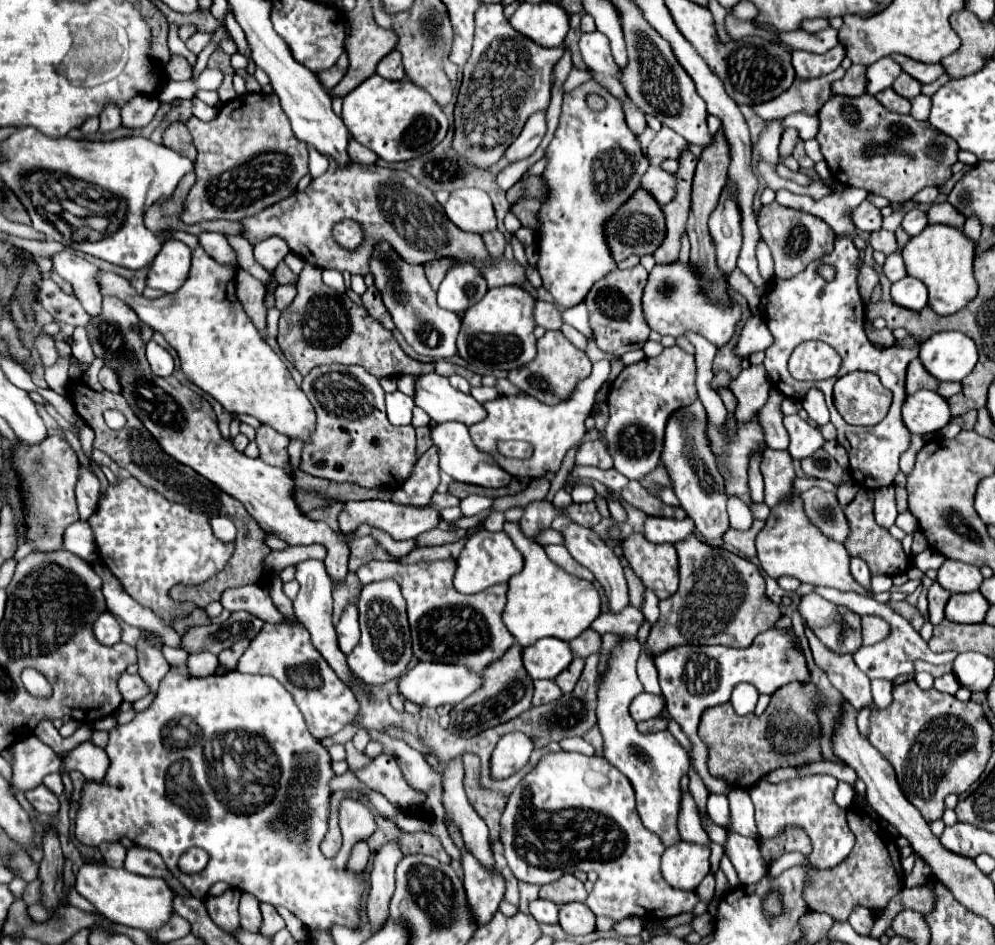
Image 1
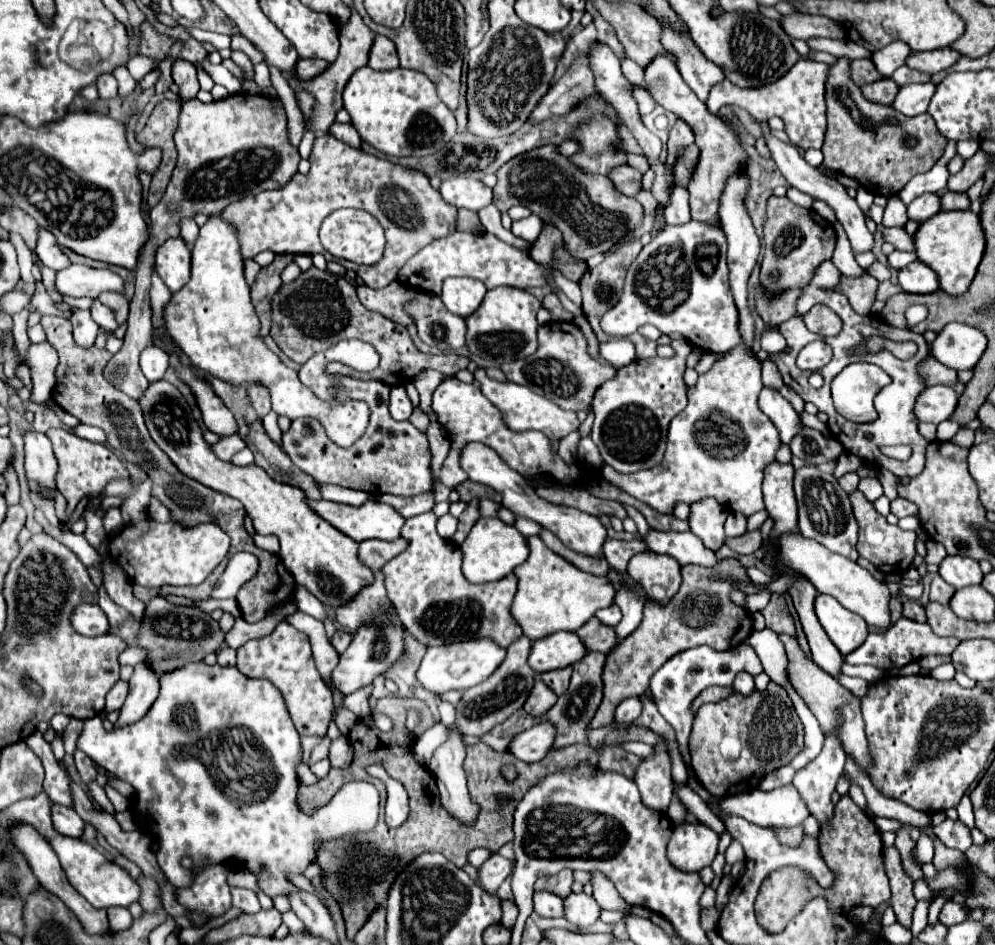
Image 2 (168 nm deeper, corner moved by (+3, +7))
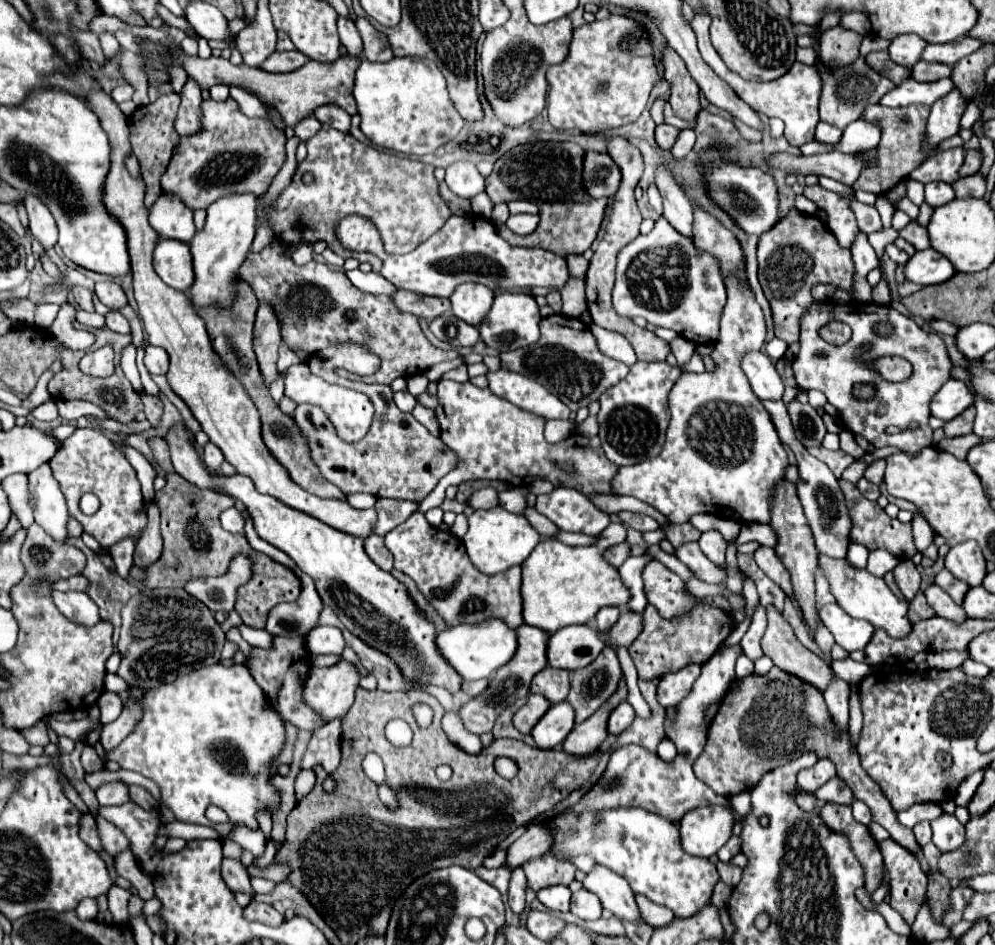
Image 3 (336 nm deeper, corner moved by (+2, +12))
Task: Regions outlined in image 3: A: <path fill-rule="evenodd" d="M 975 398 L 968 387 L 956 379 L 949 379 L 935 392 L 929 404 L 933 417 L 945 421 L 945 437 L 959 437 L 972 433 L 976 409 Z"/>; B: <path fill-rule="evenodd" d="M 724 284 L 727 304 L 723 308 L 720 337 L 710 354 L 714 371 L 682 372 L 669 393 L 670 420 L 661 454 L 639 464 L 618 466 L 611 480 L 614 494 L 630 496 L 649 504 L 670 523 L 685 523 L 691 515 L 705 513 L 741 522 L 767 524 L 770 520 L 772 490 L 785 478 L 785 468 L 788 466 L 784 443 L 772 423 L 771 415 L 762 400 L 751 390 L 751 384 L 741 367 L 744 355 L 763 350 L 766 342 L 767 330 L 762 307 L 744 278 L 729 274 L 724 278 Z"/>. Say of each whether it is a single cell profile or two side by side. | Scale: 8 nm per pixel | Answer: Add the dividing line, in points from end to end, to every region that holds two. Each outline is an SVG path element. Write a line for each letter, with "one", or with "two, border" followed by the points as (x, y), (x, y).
A: two, border (973, 405), (971, 404), (946, 422)
B: one

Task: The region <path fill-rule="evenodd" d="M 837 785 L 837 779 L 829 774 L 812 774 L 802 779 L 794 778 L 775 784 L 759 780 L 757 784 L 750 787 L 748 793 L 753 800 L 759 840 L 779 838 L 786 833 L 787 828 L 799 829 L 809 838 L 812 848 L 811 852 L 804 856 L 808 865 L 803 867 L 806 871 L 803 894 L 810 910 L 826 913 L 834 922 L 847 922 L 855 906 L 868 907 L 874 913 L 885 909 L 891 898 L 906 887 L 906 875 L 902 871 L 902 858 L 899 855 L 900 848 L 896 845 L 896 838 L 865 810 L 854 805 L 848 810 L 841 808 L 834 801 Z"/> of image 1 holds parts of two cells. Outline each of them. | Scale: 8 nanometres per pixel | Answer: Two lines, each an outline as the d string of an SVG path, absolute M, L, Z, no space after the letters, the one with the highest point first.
M812 774L775 784L759 780L748 790L753 800L759 840L779 838L786 833L787 828L796 828L805 833L812 845L811 852L804 856L808 865L828 869L841 863L853 849L856 838L847 822L847 809L834 801L837 785L837 779L829 774Z
M854 805L847 810L847 822L856 838L849 855L833 868L817 869L810 865L803 867L806 871L804 901L810 910L826 913L834 922L847 922L855 906L865 906L878 913L887 907L894 895L906 887L900 848L887 828L881 827L865 810Z

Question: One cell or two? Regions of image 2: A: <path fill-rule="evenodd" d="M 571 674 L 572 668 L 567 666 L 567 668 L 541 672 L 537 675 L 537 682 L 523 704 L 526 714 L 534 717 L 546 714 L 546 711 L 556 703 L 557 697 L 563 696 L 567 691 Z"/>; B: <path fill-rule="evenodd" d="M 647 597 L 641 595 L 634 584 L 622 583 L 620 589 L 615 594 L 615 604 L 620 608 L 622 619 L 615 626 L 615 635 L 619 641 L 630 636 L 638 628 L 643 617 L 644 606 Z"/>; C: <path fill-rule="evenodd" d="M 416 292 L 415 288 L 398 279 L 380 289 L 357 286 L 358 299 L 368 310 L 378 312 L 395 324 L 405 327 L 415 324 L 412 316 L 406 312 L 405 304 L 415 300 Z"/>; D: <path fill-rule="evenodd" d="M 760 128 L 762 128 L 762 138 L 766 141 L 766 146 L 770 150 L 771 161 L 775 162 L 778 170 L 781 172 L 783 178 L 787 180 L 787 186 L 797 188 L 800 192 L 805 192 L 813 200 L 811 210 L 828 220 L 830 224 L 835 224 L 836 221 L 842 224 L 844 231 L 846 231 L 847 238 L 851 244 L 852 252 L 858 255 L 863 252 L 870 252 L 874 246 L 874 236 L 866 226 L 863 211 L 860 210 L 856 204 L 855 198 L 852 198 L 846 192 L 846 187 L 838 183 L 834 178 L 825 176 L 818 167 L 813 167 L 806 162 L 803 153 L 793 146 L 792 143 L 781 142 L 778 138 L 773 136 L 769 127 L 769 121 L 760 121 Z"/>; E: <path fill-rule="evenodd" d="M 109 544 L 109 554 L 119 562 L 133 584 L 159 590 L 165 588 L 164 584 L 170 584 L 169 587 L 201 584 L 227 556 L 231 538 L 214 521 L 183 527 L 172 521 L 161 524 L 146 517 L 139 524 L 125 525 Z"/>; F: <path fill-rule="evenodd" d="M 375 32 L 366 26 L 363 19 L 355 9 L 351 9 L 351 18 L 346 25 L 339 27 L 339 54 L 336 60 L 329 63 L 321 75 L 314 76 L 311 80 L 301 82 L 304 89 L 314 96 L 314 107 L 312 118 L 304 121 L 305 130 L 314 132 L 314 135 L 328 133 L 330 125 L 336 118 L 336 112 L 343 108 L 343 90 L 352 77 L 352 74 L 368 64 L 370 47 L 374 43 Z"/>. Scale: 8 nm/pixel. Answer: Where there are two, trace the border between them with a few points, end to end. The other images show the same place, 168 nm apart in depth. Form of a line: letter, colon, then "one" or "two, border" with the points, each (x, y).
A: two, border (537, 679), (542, 681), (557, 696)
B: one
C: one
D: two, border (812, 199), (816, 197), (826, 202), (833, 209), (837, 220)
E: one
F: one

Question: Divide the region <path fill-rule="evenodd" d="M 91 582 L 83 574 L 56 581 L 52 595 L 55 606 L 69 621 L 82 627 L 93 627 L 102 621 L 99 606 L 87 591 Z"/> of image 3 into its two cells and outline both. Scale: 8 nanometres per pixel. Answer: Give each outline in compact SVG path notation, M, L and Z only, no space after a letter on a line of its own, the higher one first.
M78 574L73 577L68 577L67 579L56 581L56 583L53 585L54 590L62 592L87 592L90 586L91 582L83 574Z
M54 590L55 606L69 621L82 627L93 627L102 621L99 606L86 592Z

